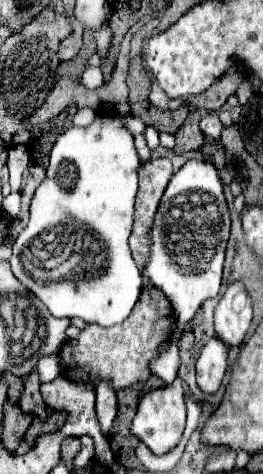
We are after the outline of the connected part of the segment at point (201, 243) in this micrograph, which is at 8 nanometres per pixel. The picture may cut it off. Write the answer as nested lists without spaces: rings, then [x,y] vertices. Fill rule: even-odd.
[[[187,160],[181,170],[173,174],[161,198],[151,230],[153,252],[145,268],[145,274],[151,278],[151,282],[171,300],[177,316],[175,332],[169,344],[165,344],[161,348],[161,354],[153,360],[153,374],[159,376],[165,384],[171,384],[181,368],[177,340],[183,332],[185,322],[193,318],[193,314],[207,298],[213,298],[219,292],[229,230],[231,218],[219,170],[205,160]]]

